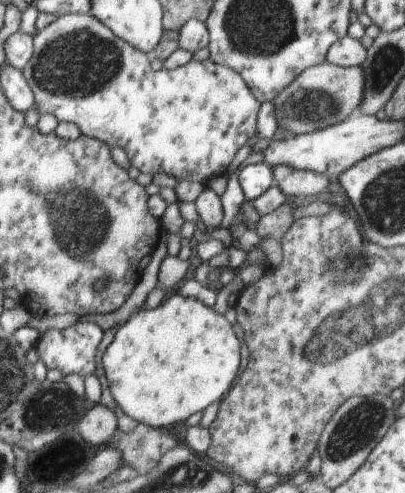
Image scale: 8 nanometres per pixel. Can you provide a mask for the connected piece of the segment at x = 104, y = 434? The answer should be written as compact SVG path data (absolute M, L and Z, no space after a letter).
M98 403L84 414L77 428L86 443L102 447L102 444L107 446L117 432L118 422L114 412Z

